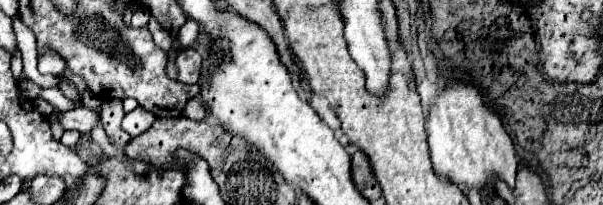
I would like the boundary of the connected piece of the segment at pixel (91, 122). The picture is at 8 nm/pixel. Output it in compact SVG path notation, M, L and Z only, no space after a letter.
M79 106L79 108L69 110L69 112L57 112L55 110L51 116L55 120L59 120L63 130L77 130L83 134L87 134L99 122L99 114L95 110L85 108L85 106Z

